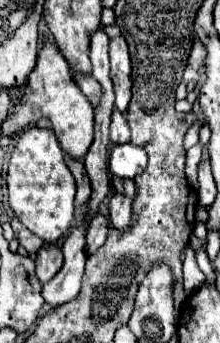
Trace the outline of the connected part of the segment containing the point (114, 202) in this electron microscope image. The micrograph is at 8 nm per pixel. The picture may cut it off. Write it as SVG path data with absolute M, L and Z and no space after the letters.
M115 195L111 201L109 201L109 217L111 217L111 225L115 229L125 229L129 231L131 229L131 199L125 197L125 195Z

